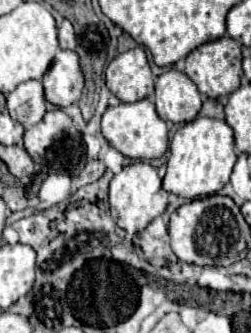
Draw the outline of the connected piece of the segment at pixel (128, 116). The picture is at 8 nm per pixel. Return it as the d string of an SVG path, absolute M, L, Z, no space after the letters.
M141 99L135 103L119 103L117 107L107 107L101 119L103 137L125 157L129 159L159 159L165 155L169 147L167 125L157 115L155 105L149 99Z

